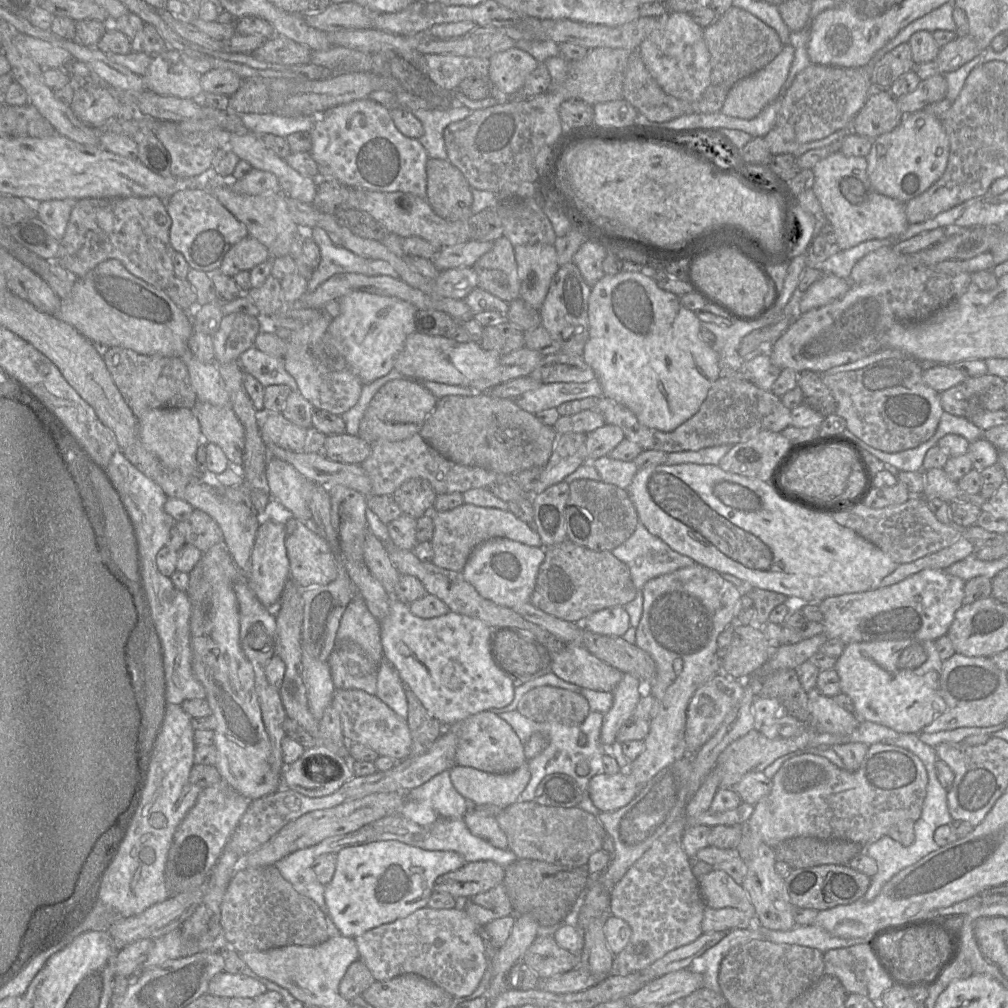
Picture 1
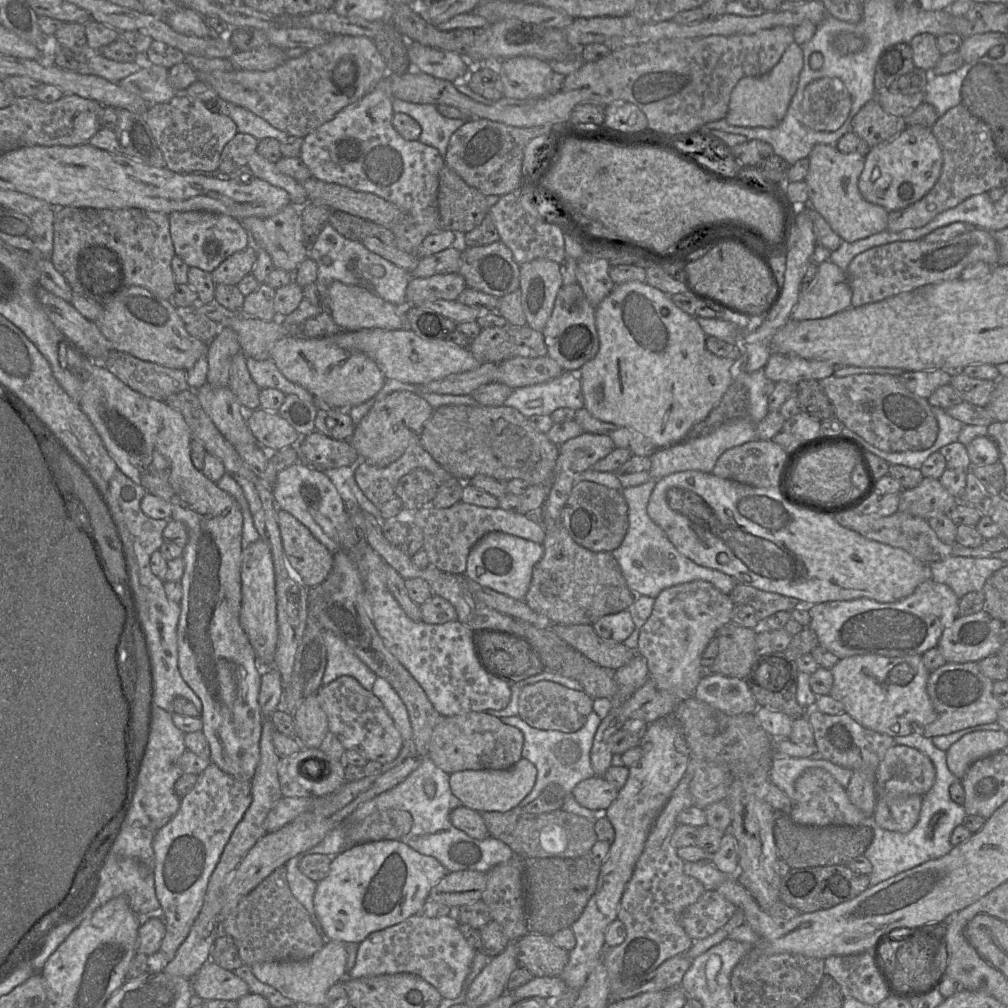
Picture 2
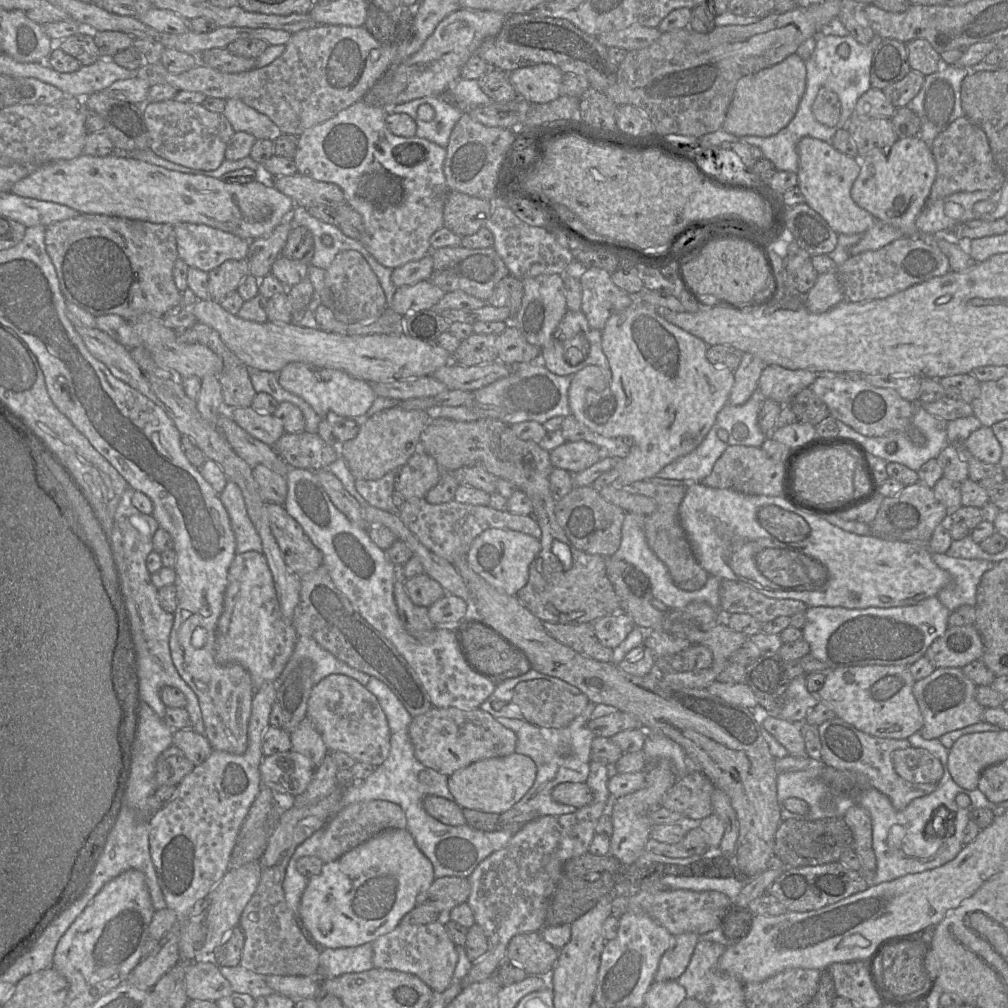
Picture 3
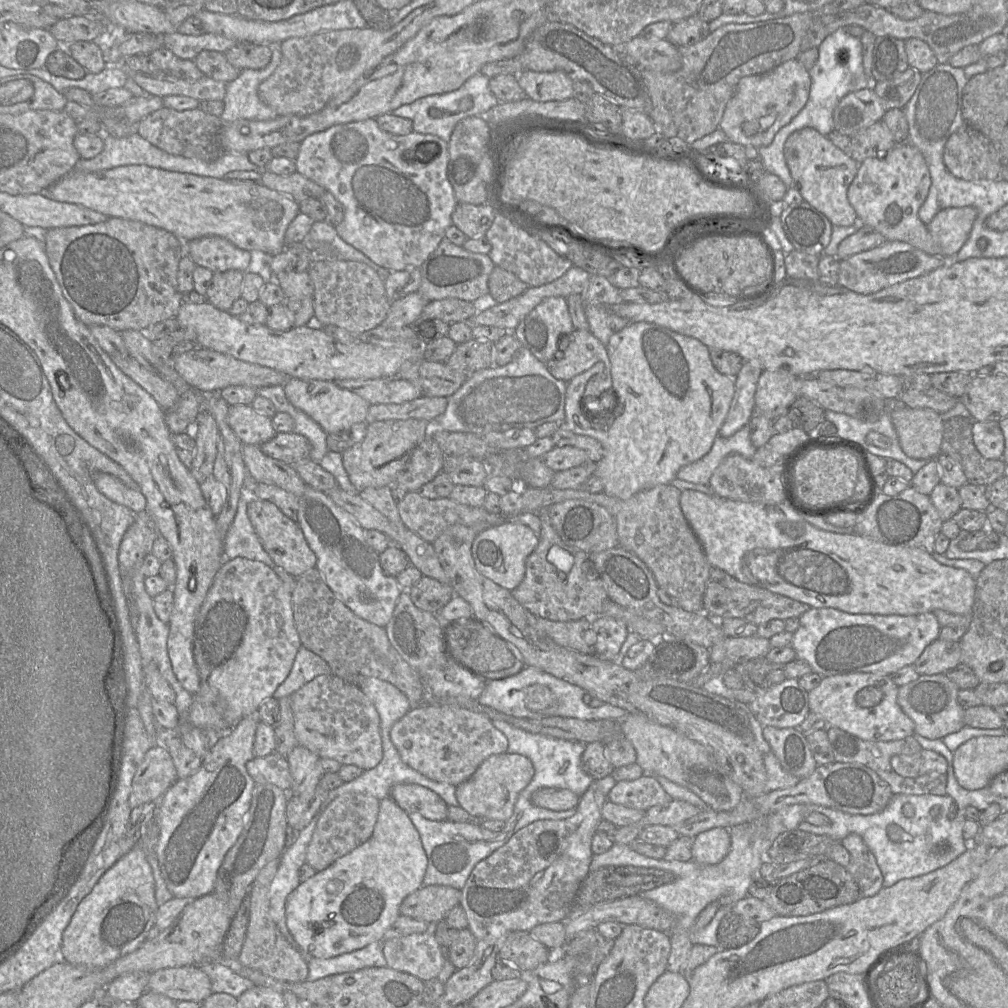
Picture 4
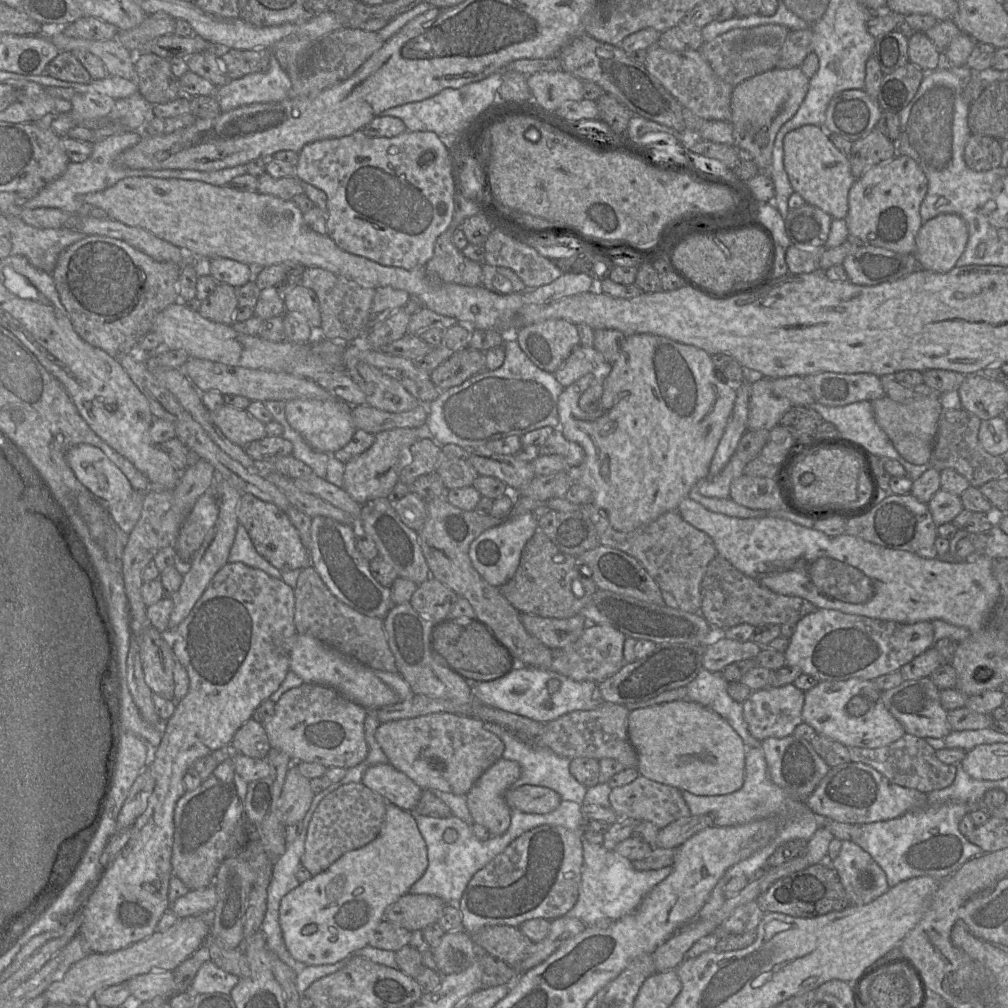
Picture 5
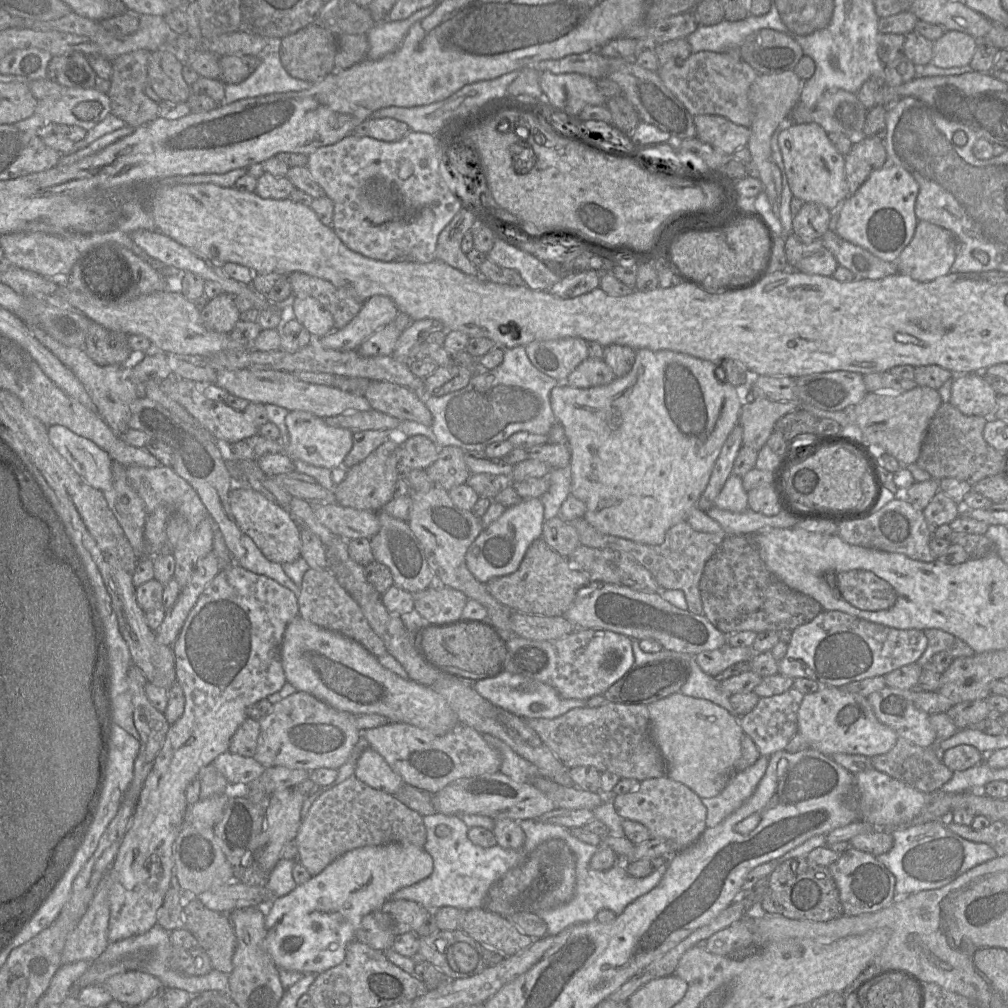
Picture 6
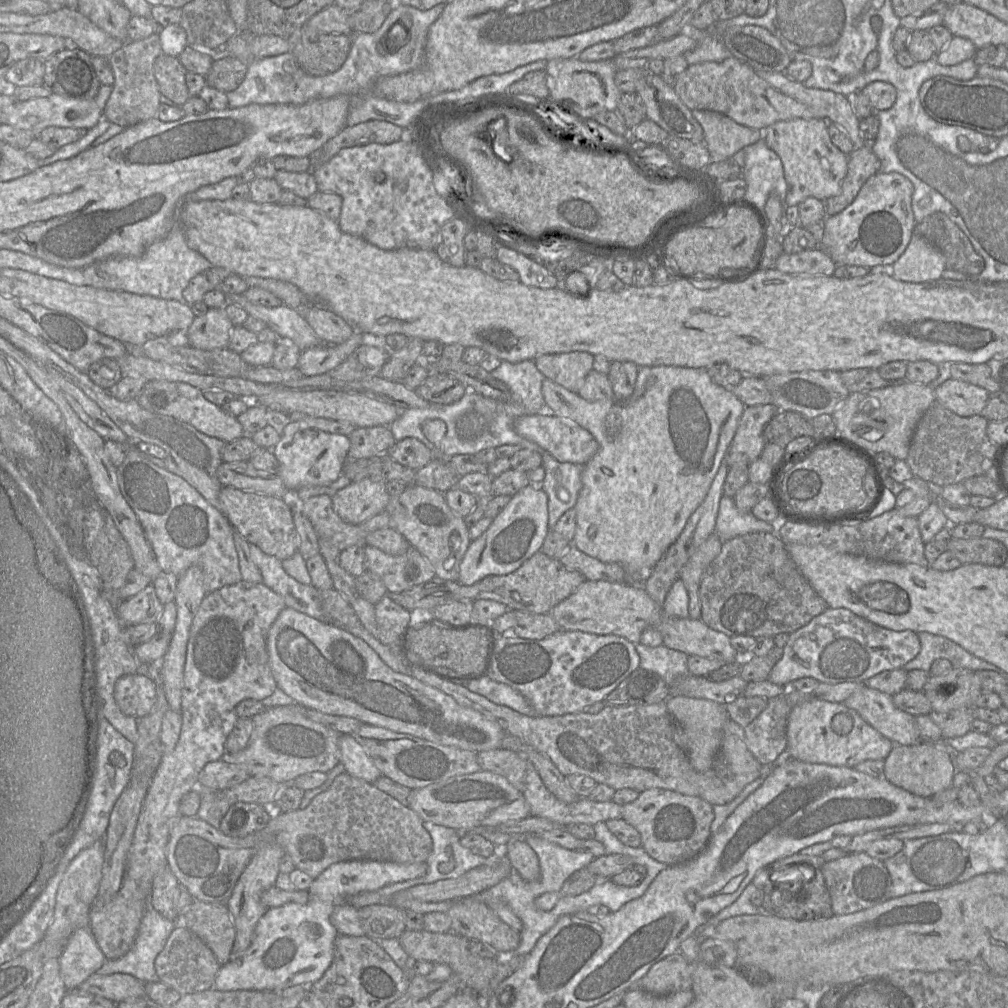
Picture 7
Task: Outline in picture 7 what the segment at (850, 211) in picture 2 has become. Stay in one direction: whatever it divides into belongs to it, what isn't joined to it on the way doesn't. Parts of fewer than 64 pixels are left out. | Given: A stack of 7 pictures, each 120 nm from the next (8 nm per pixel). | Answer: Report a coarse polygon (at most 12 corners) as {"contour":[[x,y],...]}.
{"contour":[[826,120],[763,130],[782,161],[788,207],[841,193],[848,155]]}

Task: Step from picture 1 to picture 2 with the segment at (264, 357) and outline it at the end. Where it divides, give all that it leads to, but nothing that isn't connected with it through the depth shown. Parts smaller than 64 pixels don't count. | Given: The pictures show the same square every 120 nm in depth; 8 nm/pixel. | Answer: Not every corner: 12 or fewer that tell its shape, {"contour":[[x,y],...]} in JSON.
{"contour":[[247,357],[252,380],[261,390],[274,388],[314,403],[302,386],[289,381],[271,358]]}

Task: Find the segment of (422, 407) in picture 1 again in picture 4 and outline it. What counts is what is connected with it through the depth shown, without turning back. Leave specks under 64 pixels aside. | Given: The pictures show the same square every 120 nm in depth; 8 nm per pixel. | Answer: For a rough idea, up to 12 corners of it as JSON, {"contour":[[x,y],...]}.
{"contour":[[422,419],[367,424],[342,453],[358,492],[392,486],[431,434]]}

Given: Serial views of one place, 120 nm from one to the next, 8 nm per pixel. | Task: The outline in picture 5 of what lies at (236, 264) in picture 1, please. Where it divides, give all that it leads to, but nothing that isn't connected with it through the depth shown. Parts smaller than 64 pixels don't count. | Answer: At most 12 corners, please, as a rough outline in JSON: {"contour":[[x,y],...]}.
{"contour":[[218,283],[199,313],[231,325],[237,289]]}

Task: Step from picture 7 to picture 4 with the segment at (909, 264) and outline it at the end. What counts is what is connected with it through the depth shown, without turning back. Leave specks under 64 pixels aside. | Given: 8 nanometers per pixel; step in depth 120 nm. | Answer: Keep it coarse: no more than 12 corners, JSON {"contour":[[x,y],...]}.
{"contour":[[947,208],[926,226],[944,258],[954,260],[976,217]]}

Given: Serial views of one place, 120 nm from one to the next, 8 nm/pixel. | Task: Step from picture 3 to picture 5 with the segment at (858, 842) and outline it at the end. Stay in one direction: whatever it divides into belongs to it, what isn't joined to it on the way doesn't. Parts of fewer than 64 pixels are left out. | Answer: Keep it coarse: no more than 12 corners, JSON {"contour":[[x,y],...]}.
{"contour":[[842,841],[829,863],[849,905],[870,903],[889,889],[886,874],[854,841]]}

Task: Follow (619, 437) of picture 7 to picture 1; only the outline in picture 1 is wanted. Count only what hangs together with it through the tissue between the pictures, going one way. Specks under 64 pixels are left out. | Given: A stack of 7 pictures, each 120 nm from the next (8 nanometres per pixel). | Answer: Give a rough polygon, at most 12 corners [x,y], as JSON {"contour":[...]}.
{"contour":[[647,273],[605,274],[584,361],[671,432],[721,377],[701,321]]}

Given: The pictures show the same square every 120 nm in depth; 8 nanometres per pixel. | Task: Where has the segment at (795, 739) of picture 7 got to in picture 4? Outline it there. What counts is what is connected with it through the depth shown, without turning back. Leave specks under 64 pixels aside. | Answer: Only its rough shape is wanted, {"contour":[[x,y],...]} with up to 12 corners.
{"contour":[[887,674],[824,677],[810,712],[865,741],[914,734]]}

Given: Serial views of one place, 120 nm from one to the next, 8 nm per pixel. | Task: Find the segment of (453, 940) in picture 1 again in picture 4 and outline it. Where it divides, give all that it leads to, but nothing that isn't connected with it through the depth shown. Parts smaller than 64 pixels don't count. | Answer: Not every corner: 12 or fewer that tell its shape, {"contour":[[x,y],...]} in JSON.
{"contour":[[425,932],[382,941],[386,965],[424,982],[446,954]]}

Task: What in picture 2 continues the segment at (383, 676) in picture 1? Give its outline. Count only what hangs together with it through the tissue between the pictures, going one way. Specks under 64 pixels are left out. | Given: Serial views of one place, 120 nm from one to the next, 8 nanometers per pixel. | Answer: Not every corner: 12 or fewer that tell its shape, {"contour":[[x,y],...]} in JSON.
{"contour":[[382,677],[371,692],[383,703],[398,728],[403,743],[412,728],[403,701]]}

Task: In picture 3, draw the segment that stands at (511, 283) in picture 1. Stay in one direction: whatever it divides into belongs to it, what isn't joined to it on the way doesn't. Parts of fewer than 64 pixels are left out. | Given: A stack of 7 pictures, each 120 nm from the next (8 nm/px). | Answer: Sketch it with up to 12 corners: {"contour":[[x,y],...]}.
{"contour":[[493,247],[431,249],[429,281],[488,301],[509,270]]}

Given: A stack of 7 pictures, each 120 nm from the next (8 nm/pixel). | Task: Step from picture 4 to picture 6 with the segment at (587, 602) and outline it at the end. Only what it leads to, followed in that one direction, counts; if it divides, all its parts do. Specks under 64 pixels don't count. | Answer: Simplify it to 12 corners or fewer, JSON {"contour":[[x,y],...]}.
{"contour":[[548,546],[486,583],[510,611],[562,616],[587,573]]}

